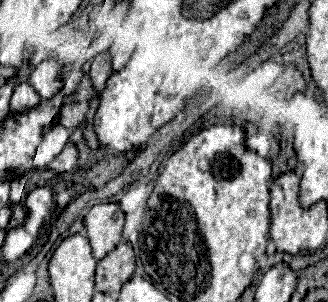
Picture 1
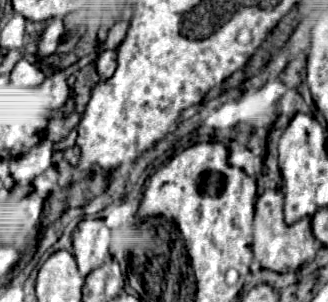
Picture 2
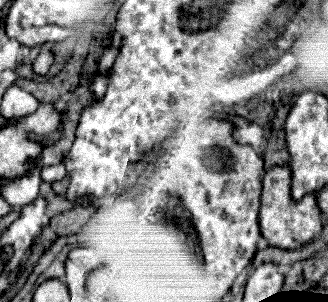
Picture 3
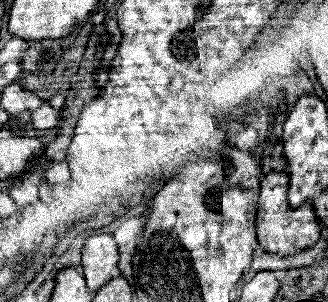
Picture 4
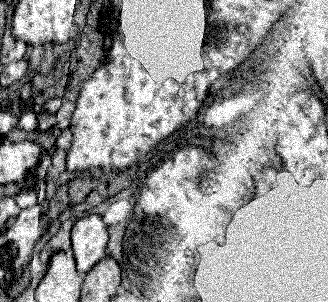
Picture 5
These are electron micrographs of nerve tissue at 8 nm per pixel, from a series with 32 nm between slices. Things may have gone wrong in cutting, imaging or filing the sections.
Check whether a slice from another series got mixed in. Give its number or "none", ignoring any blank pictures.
none

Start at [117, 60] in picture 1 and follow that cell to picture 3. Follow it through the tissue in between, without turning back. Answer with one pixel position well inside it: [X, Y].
[99, 85]

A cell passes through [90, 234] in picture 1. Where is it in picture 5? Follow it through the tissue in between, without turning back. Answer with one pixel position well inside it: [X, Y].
[90, 236]

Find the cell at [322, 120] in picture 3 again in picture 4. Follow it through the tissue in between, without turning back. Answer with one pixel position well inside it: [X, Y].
[318, 160]

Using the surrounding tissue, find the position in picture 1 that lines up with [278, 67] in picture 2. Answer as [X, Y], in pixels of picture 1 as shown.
[277, 46]

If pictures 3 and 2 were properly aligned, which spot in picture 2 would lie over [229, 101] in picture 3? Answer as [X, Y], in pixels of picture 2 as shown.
[222, 128]

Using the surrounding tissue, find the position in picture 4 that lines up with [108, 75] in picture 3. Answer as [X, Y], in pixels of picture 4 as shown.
[109, 71]

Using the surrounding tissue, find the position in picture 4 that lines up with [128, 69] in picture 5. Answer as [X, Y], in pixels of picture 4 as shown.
[124, 102]

